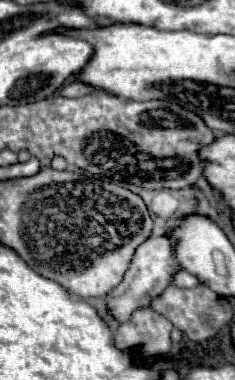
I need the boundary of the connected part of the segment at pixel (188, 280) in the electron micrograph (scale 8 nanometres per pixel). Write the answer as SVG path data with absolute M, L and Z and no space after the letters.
M179 270L179 272L175 274L173 284L179 286L179 288L195 288L195 286L199 284L199 280L197 280L193 274L189 274L187 270Z

